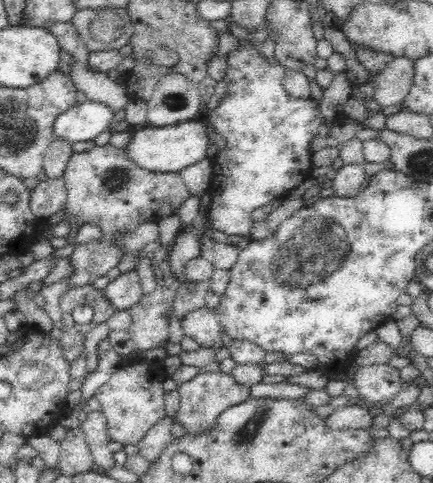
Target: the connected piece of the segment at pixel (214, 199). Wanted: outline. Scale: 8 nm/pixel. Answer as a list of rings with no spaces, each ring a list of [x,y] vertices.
[[[241,43],[237,49],[226,57],[228,65],[224,81],[227,83],[227,94],[218,107],[209,112],[209,123],[227,146],[219,148],[213,158],[213,178],[210,184],[211,206],[208,212],[209,228],[221,230],[228,236],[233,234],[248,237],[253,221],[251,212],[273,200],[285,198],[293,188],[297,188],[307,178],[312,178],[313,163],[310,150],[311,140],[324,129],[324,119],[319,110],[319,101],[300,100],[289,95],[282,87],[285,67],[276,61],[265,61],[256,44]]]

